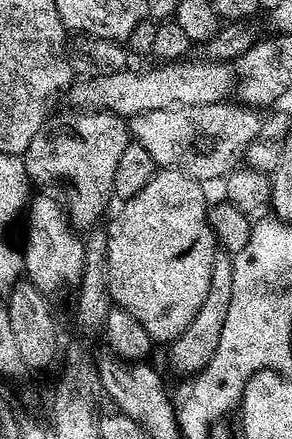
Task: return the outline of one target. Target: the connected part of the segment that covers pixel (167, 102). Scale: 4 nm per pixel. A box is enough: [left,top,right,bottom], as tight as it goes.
[65,62,236,118]

